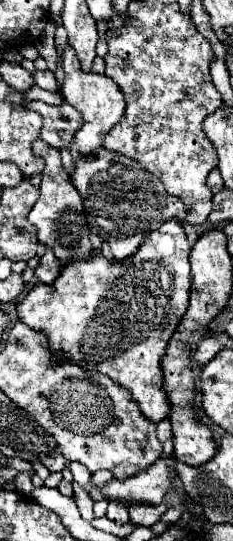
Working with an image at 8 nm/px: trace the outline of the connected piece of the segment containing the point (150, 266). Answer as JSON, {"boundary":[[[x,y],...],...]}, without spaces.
{"boundary":[[[170,219],[160,229],[148,233],[140,249],[124,261],[108,261],[102,255],[94,255],[88,261],[68,263],[60,277],[46,285],[36,283],[30,293],[18,303],[18,317],[32,329],[48,335],[52,353],[66,355],[72,363],[90,367],[96,359],[96,371],[108,375],[118,385],[126,387],[138,403],[144,417],[152,423],[160,423],[170,413],[170,401],[164,391],[162,357],[166,345],[188,309],[190,295],[190,243],[186,241],[184,227]]]}

